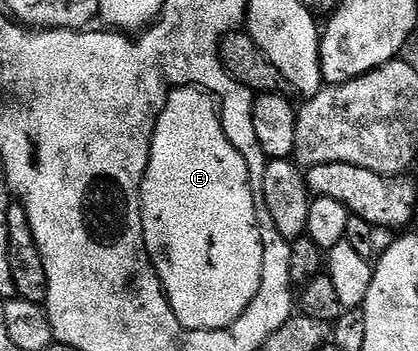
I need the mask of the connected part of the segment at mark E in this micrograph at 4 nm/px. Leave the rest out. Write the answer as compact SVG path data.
M195 85L170 89L155 127L149 166L141 179L141 214L149 258L157 268L157 277L172 310L188 329L227 329L258 294L263 279L265 244L249 179L243 155L230 143L221 126L218 102Z

